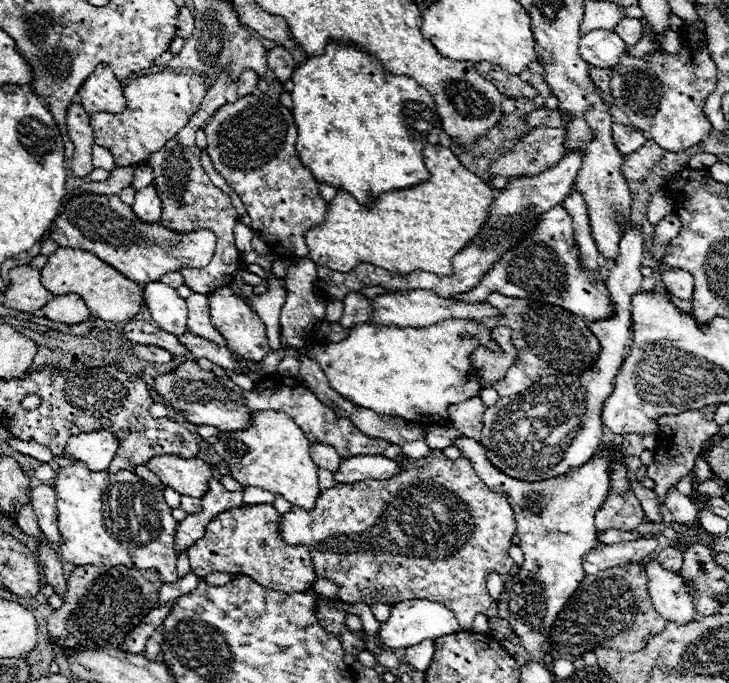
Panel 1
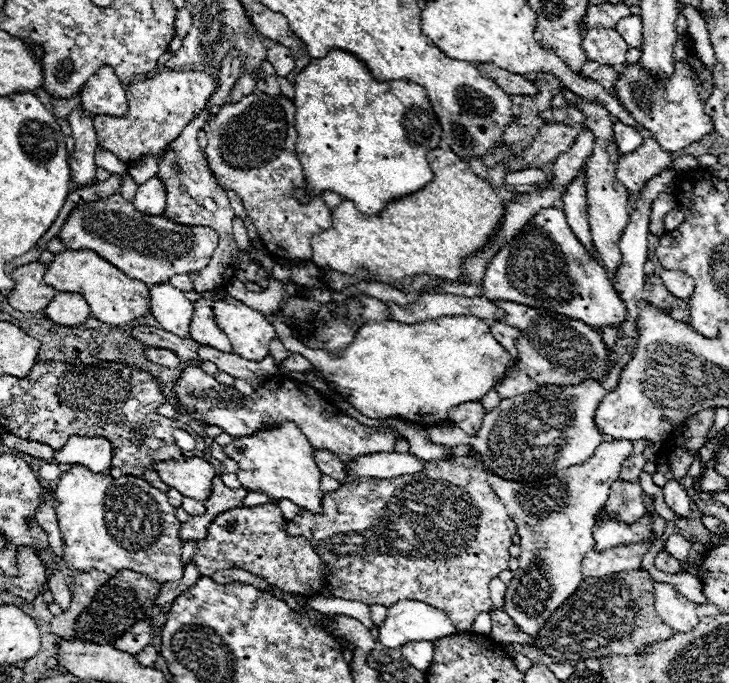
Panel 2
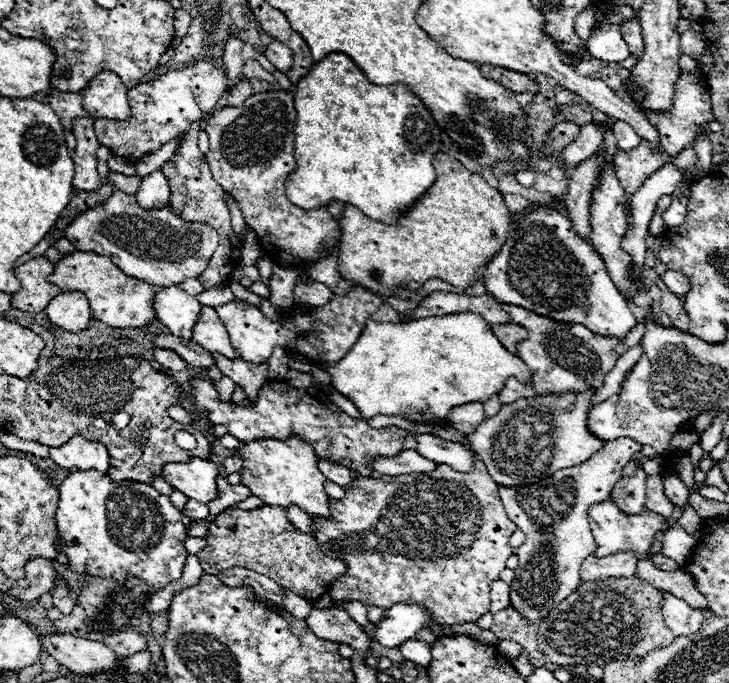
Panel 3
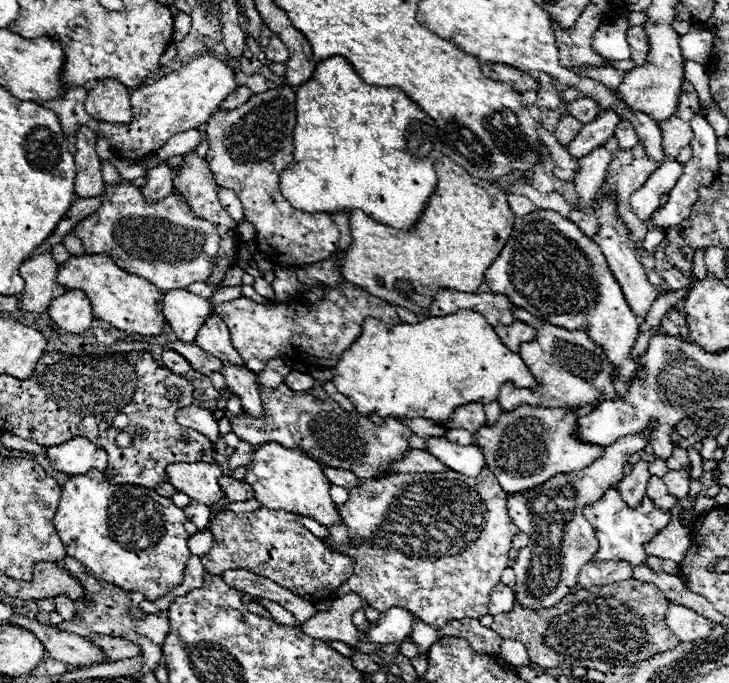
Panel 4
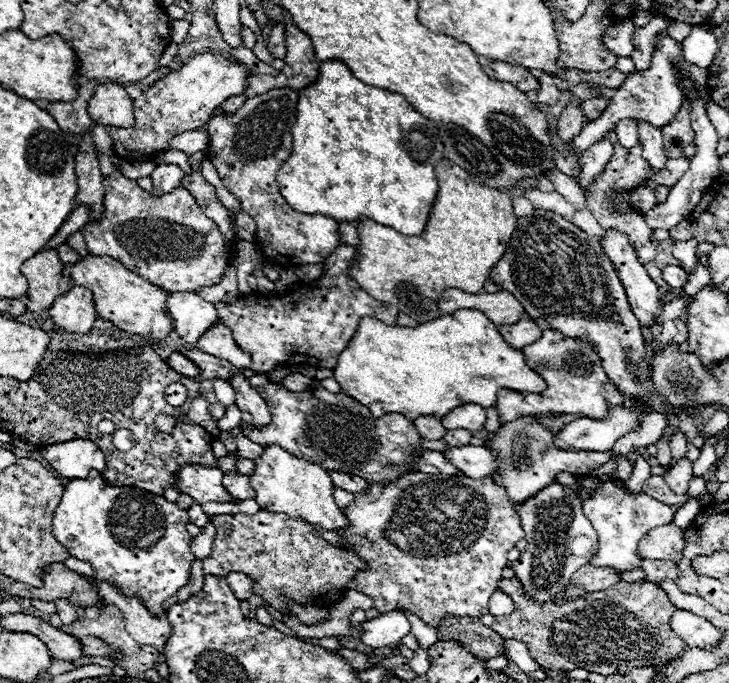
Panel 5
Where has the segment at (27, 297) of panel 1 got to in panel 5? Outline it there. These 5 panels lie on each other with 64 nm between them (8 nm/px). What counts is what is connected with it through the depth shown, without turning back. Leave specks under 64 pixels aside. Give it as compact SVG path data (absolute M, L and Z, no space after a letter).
M54 248L28 258L20 272L28 280L28 298L24 304L32 312L48 310L56 296L62 296L72 288L70 278L64 274L64 264Z

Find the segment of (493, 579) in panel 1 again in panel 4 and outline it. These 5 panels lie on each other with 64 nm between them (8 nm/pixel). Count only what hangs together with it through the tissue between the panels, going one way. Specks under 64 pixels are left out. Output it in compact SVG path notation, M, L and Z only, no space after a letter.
M498 584L490 594L490 614L502 614L514 608L514 590L506 584Z

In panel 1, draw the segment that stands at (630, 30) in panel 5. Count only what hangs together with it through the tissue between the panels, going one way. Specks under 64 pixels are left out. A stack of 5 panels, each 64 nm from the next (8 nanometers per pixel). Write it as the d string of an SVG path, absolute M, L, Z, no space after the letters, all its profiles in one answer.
M592 30L580 38L580 56L598 68L616 66L626 50L626 42L610 30Z

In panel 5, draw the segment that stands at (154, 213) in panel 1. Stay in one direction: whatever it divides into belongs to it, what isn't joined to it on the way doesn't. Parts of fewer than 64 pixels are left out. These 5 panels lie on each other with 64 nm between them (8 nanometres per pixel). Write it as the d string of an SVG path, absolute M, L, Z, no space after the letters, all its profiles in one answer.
M162 164L156 166L156 170L150 176L154 182L154 194L166 194L178 186L178 182L184 176L184 170L178 164Z

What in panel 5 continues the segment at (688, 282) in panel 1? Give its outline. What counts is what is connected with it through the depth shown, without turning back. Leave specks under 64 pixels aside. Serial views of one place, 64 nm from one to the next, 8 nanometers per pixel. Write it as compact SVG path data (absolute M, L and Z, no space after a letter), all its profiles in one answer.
M664 266L662 268L662 278L672 286L672 288L680 288L688 282L688 274L680 268L680 266Z

